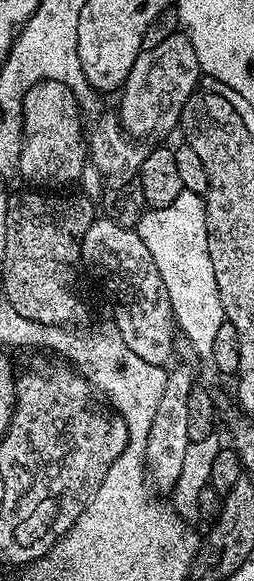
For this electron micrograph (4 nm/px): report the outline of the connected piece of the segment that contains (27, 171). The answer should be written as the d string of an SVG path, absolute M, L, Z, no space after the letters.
M47 79L29 88L23 102L24 139L17 165L18 174L30 183L27 185L40 190L58 190L60 186L81 179L88 162L88 148L84 143L84 124L82 128L80 114L82 107L66 84Z

